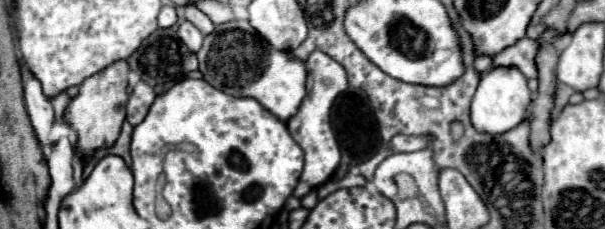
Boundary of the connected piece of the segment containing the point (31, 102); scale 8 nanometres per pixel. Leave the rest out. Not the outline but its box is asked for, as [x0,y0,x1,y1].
[23,68,55,144]

